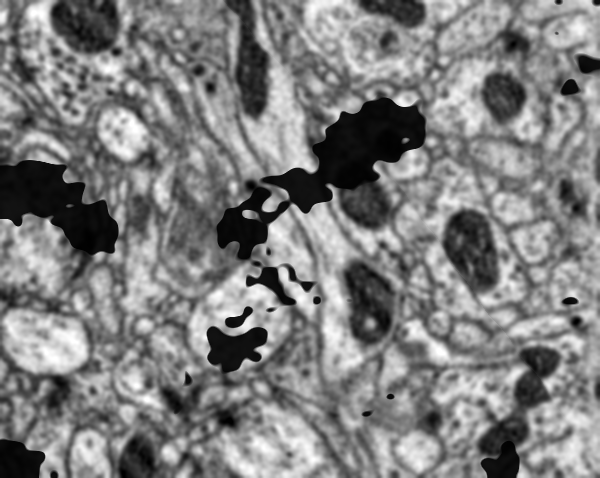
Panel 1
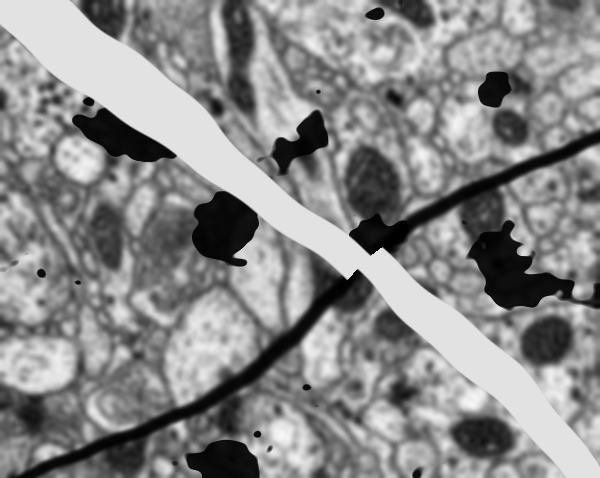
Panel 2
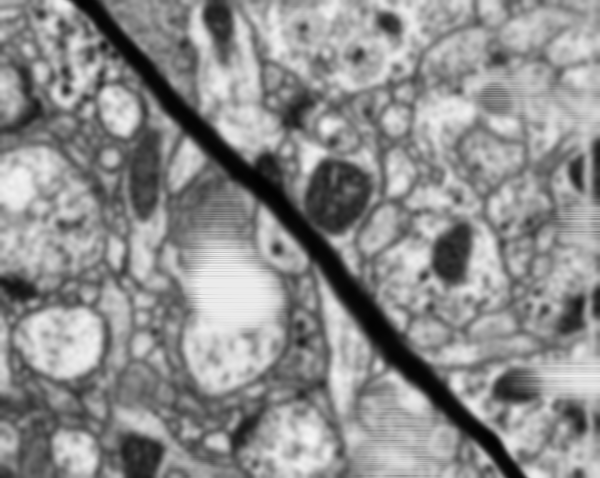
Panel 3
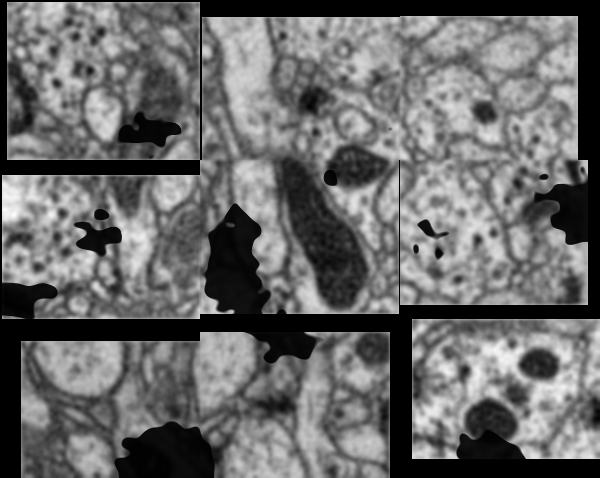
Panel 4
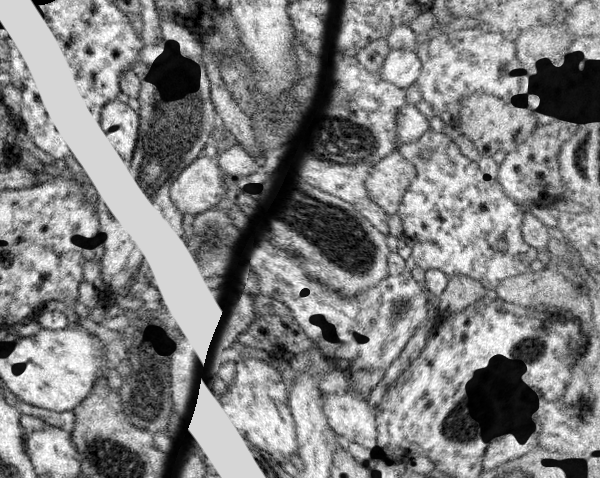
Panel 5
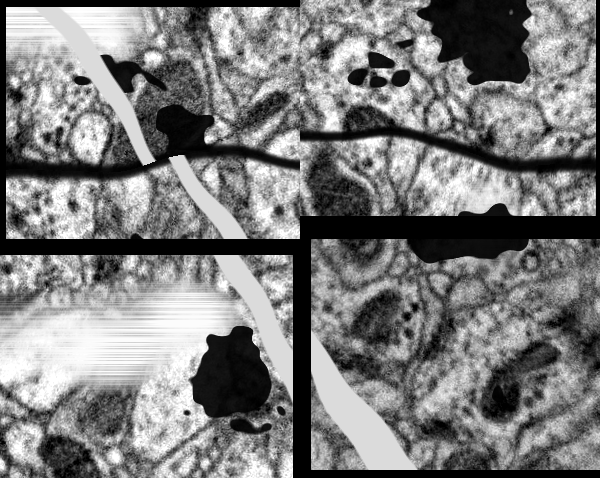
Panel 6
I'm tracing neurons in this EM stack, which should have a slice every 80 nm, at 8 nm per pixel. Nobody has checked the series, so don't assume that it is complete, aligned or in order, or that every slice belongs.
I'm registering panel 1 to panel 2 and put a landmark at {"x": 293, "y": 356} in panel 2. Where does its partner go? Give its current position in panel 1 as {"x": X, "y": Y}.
{"x": 306, "y": 384}

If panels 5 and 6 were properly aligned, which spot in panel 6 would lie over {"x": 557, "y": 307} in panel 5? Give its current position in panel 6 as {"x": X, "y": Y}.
{"x": 566, "y": 313}

